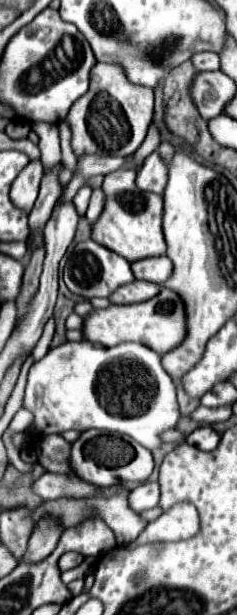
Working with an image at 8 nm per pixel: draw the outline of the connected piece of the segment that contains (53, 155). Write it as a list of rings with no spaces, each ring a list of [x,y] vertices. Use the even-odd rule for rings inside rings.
[[[31,124],[31,130],[37,132],[37,136],[41,138],[39,140],[41,162],[45,166],[45,172],[51,172],[61,162],[57,126],[51,126],[51,124]]]

